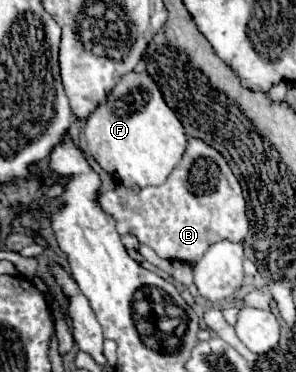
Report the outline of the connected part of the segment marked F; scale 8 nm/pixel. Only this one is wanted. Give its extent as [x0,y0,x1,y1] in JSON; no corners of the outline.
[84,72,186,188]

